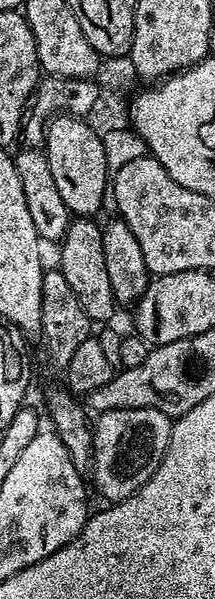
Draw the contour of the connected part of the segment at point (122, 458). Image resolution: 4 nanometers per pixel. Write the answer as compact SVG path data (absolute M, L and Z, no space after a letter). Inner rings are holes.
M126 408L98 413L91 433L89 473L104 501L118 502L129 498L157 470L171 437L172 417L152 408Z

